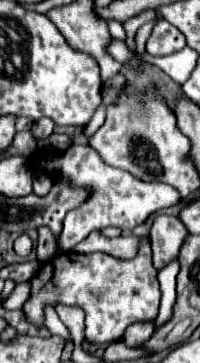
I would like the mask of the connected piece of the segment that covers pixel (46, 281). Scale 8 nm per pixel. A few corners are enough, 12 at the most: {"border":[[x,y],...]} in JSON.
{"border":[[149,235],[133,259],[67,253],[43,263],[23,305],[85,311],[85,339],[117,341],[155,319]]}

